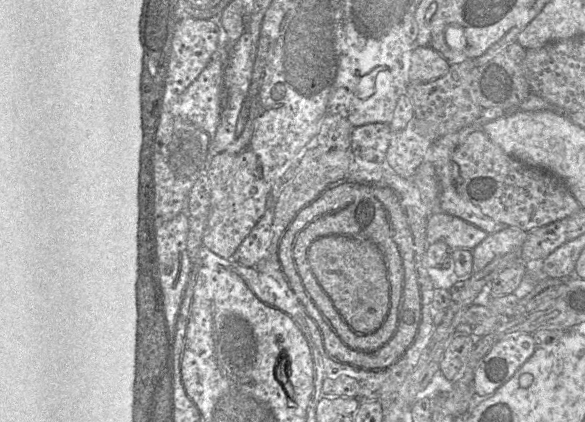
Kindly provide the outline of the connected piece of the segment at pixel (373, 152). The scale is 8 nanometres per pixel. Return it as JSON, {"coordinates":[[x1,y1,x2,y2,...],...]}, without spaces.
{"coordinates":[[370,123,354,127,351,132,350,149,365,161,384,163,391,132,389,125,385,123]]}

